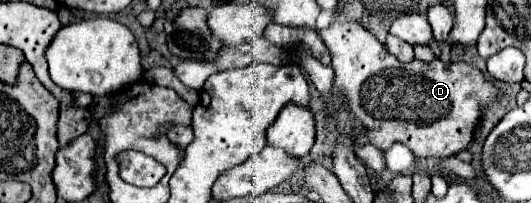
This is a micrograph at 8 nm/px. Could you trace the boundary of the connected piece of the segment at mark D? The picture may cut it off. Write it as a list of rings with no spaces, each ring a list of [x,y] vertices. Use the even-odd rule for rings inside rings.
[[[335,20],[331,22],[329,28],[321,30],[319,36],[323,38],[333,58],[335,86],[339,86],[343,94],[347,94],[351,116],[359,118],[367,126],[369,130],[367,136],[371,138],[371,144],[377,146],[379,150],[385,150],[387,146],[395,142],[401,142],[423,158],[455,156],[457,152],[469,146],[469,142],[473,140],[475,128],[483,118],[485,108],[489,108],[501,92],[487,78],[467,78],[467,62],[445,64],[439,58],[433,58],[431,62],[423,62],[417,58],[413,58],[411,62],[401,62],[399,58],[389,54],[387,48],[371,32],[367,32],[359,22]]]

